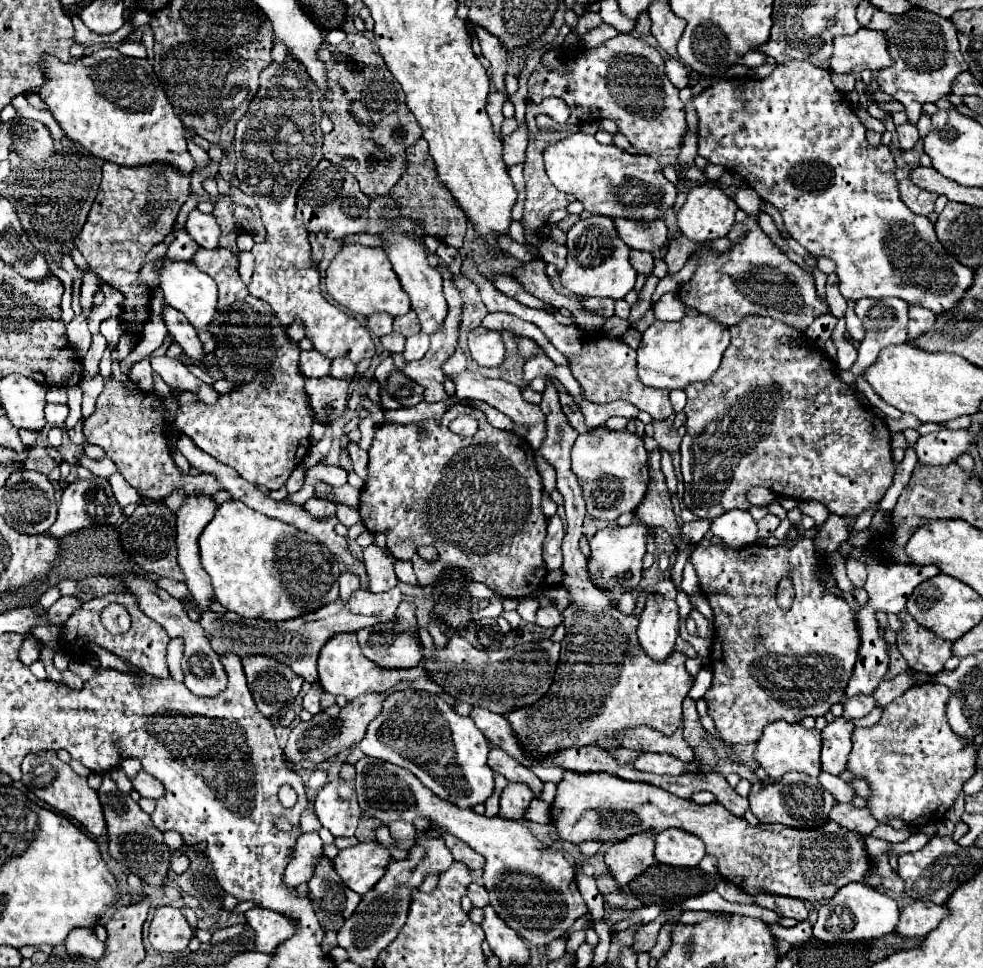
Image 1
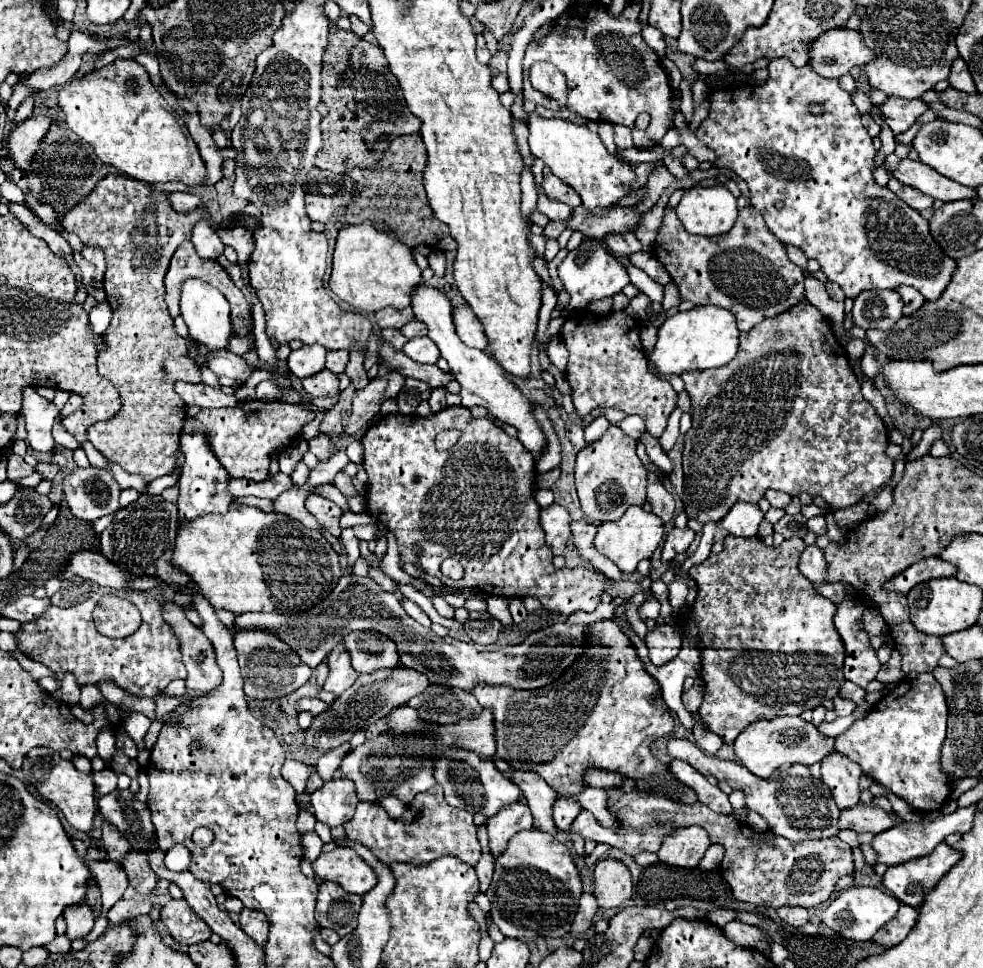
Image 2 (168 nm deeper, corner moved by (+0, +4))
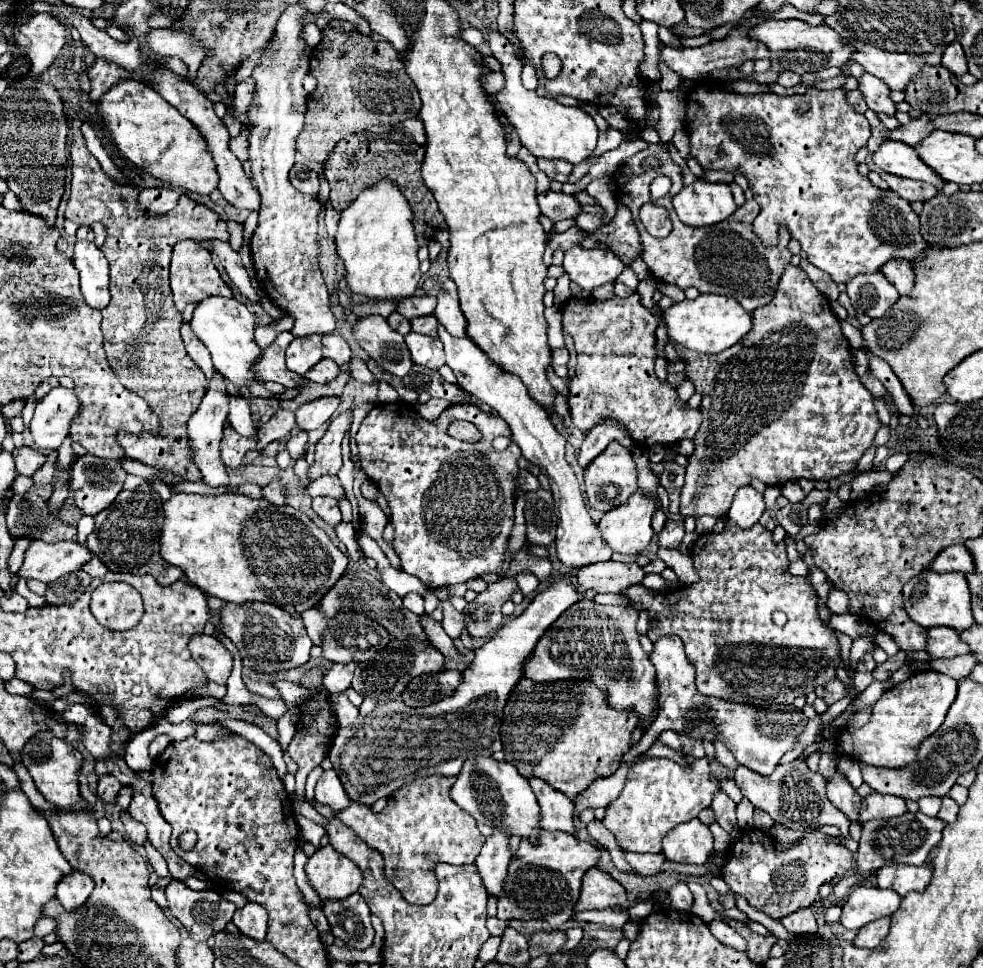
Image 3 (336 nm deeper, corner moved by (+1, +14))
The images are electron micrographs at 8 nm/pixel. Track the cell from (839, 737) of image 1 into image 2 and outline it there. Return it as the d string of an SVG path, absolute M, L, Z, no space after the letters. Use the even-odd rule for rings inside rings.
M834 751L828 757L824 757L822 765L822 781L830 789L838 809L850 809L858 805L858 779L862 775L862 769L858 763L852 763L842 753Z

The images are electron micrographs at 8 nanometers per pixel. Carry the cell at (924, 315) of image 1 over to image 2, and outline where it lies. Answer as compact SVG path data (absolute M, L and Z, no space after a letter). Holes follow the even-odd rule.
M896 287L896 291L900 293L904 303L904 315L912 315L920 309L920 305L924 305L924 297L914 287Z

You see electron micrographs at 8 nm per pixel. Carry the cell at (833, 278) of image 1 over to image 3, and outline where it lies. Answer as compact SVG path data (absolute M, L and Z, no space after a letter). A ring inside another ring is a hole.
M807 259L801 261L801 267L803 267L803 271L809 275L809 279L813 281L813 285L815 285L815 287L817 287L829 301L837 301L837 297L839 297L839 289L837 289L837 283L831 279L829 273L817 269L817 267L811 265Z

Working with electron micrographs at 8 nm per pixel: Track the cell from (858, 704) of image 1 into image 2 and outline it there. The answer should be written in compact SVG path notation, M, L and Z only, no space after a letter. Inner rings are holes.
M840 695L834 699L834 713L836 713L838 717L850 715L854 709L856 709L856 703L852 703L850 699L842 699Z

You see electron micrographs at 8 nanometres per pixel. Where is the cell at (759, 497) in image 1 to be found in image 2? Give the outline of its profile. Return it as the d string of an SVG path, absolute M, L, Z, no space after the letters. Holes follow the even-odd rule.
M766 491L766 499L770 501L770 505L772 507L780 507L780 509L784 509L788 503L790 503L790 495L784 495L784 493L778 493L778 491Z

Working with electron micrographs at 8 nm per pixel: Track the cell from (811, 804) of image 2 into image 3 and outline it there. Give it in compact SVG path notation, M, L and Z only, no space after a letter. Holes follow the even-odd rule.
M795 759L787 765L777 765L777 769L769 777L763 777L763 775L739 765L735 769L735 783L741 789L743 797L747 797L753 803L753 807L767 811L775 823L781 823L799 833L807 831L809 827L835 825L841 829L843 837L850 836L851 821L839 809L835 809L835 805L831 805L831 801L827 801L825 777L817 771L811 771L807 767L805 759Z

